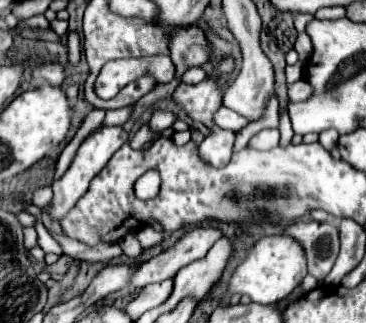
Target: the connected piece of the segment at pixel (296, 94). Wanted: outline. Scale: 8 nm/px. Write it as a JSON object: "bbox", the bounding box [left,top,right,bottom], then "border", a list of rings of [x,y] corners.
{"bbox":[288,79,312,102],"border":[[[305,79],[288,85],[288,97],[291,102],[305,101],[312,95],[312,92],[311,85]]]}

